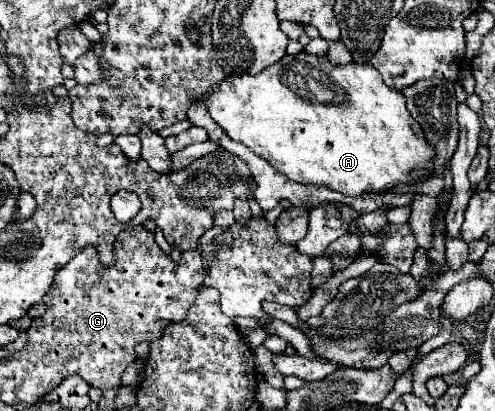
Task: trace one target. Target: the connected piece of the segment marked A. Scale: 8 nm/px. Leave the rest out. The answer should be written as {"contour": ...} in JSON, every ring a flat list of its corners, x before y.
{"contour":[[300,53,296,57,286,55,282,61,278,61,278,65,272,65,270,69,264,69,258,75,230,77,230,81,224,79,222,83,214,85,208,93,208,97,206,97,206,105,210,109,212,119,228,133,230,139,244,143,256,155,264,157,276,171,284,173,288,179,292,179,296,183,302,183,302,185,314,183,314,185,324,185,328,189,334,189,342,195,366,195,366,193,378,193,378,191,392,189,400,183,404,183,404,185,422,183,434,171,434,161,432,161,434,159,434,147,426,141,422,127,410,117,410,113,406,109,406,97,400,91,390,89,382,81,382,77,378,77,378,71,372,65,354,65,354,63,350,63,350,65,344,65,344,67,334,67,334,65,330,65,330,61,326,61,326,57,318,59,316,55,306,55,306,53]]}

